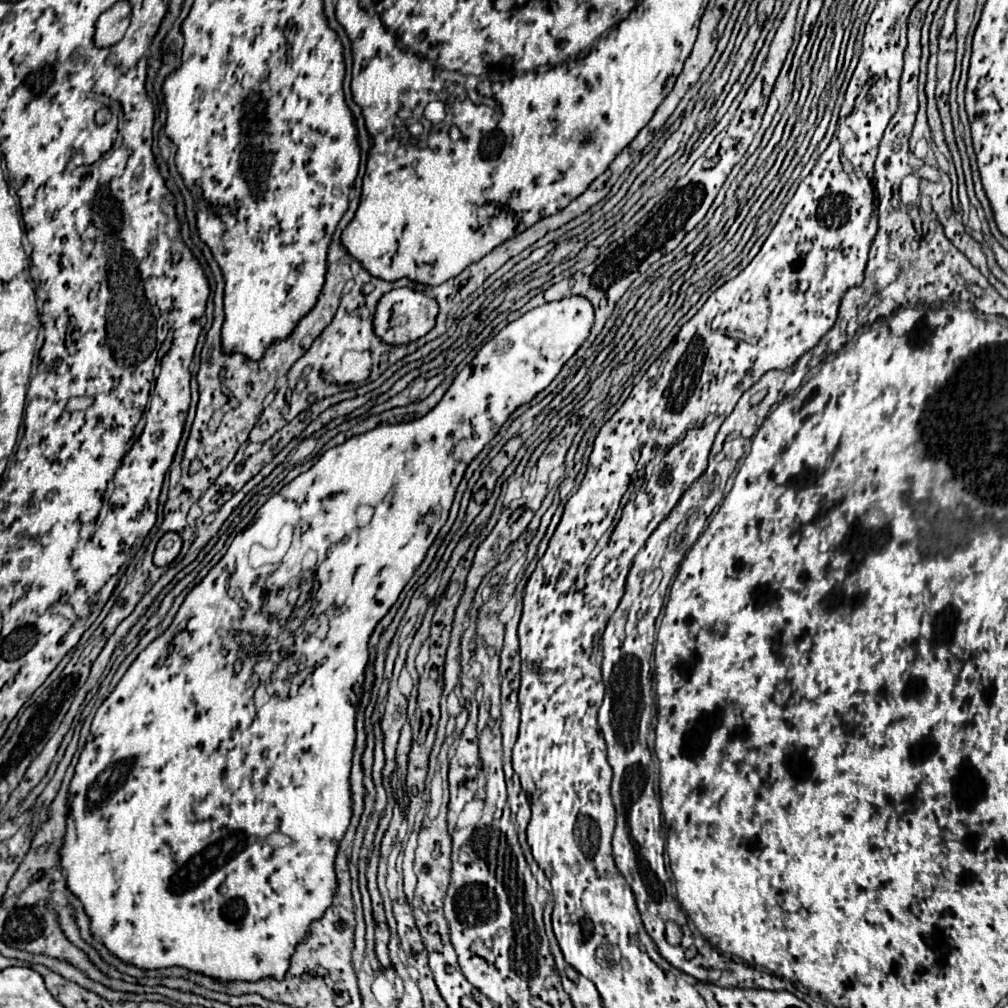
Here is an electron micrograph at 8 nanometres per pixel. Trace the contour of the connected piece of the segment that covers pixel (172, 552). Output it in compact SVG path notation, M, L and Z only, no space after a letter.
M167 532L167 534L159 540L159 544L157 544L157 548L155 548L155 558L153 558L153 562L155 562L155 566L165 568L165 566L169 566L169 564L177 558L179 552L181 552L181 536L177 536L175 532Z

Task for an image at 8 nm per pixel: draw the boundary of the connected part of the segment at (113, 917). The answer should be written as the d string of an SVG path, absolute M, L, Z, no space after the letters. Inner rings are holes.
M571 296L563 298L559 302L543 304L535 310L529 310L515 322L507 324L497 336L493 336L477 354L475 358L455 376L451 388L445 392L441 402L423 418L405 422L405 424L379 424L377 428L353 436L341 446L335 446L327 450L315 466L311 466L305 474L299 474L295 480L285 484L281 492L277 492L273 498L269 498L255 514L253 522L235 536L233 544L229 546L227 554L221 558L217 566L211 568L211 572L187 594L183 606L179 608L173 626L183 626L177 630L177 634L169 638L157 638L151 642L137 660L129 666L117 688L111 692L111 696L101 704L97 710L93 724L91 724L91 736L81 752L79 764L75 768L75 776L71 780L69 788L69 816L67 816L67 832L65 842L61 848L61 866L67 878L67 888L83 902L87 916L91 918L91 932L93 936L99 936L103 944L121 960L131 962L139 968L167 968L167 966L183 966L193 972L201 972L213 978L219 978L223 982L229 980L259 980L265 976L279 978L285 976L289 968L289 956L293 954L293 948L305 938L305 932L309 930L309 924L325 914L325 910L331 904L333 892L337 888L335 872L333 872L333 860L341 842L341 836L345 834L351 818L351 792L349 792L349 770L351 770L351 754L355 744L355 706L357 706L357 694L353 692L353 686L363 684L363 670L367 664L367 640L375 628L375 624L387 614L387 610L395 604L397 596L401 594L403 586L409 582L417 566L423 562L429 546L433 544L437 532L447 520L447 512L451 508L455 490L465 474L465 468L469 462L483 450L483 446L499 432L499 428L505 424L509 414L517 410L521 404L527 404L537 392L549 386L549 382L557 376L557 372L563 368L563 364L577 352L577 348L583 344L583 340L589 336L589 330L593 326L593 306L581 298ZM361 504L367 504L373 508L373 518L367 526L357 526L357 508ZM291 524L295 528L291 548L287 550L285 558L275 566L263 566L263 568L251 568L249 566L249 548L253 544L267 544L275 542L281 526ZM299 590L299 598L295 602L289 602L289 592ZM283 630L303 630L299 636L293 632L293 658L285 658L278 670L270 677L266 684L270 700L257 710L255 720L249 727L249 732L244 732L244 737L239 736L239 726L235 728L235 720L227 722L221 704L213 706L207 704L207 678L221 676L221 670L233 670L233 662L237 658L237 634L251 634L255 640L277 640ZM288 670L297 670L297 674L305 674L305 680L299 684L295 696L290 695L290 683L292 675ZM109 752L151 752L145 754L145 768L139 766L137 760L121 760L113 762L113 768L109 766ZM281 832L291 838L291 844L283 848L273 848L265 842L267 836Z

